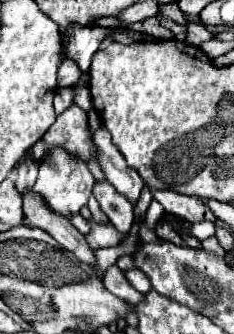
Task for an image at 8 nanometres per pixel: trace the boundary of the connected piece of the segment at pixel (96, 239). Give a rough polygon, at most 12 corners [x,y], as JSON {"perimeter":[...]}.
{"perimeter":[[91,223],[91,249],[117,247],[125,239],[111,223]]}

